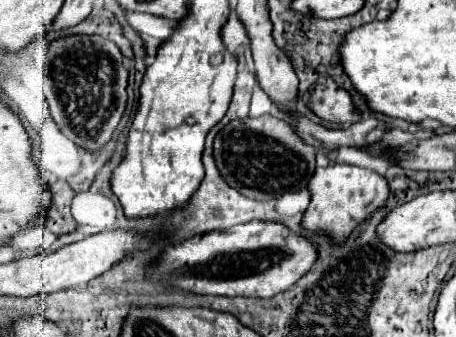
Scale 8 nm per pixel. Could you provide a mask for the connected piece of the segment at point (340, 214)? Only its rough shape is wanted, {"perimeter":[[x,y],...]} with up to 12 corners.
{"perimeter":[[354,164],[316,168],[302,218],[334,242],[382,206],[388,182]]}

